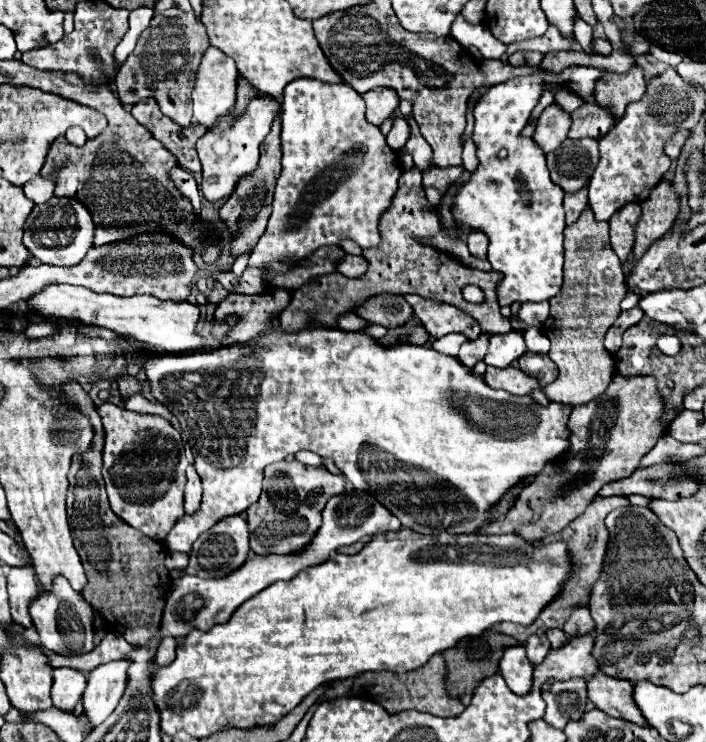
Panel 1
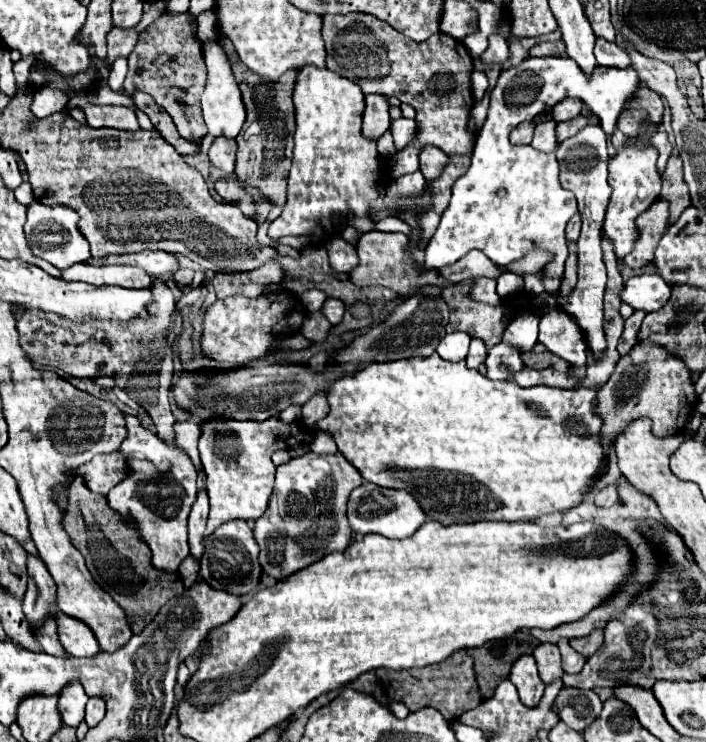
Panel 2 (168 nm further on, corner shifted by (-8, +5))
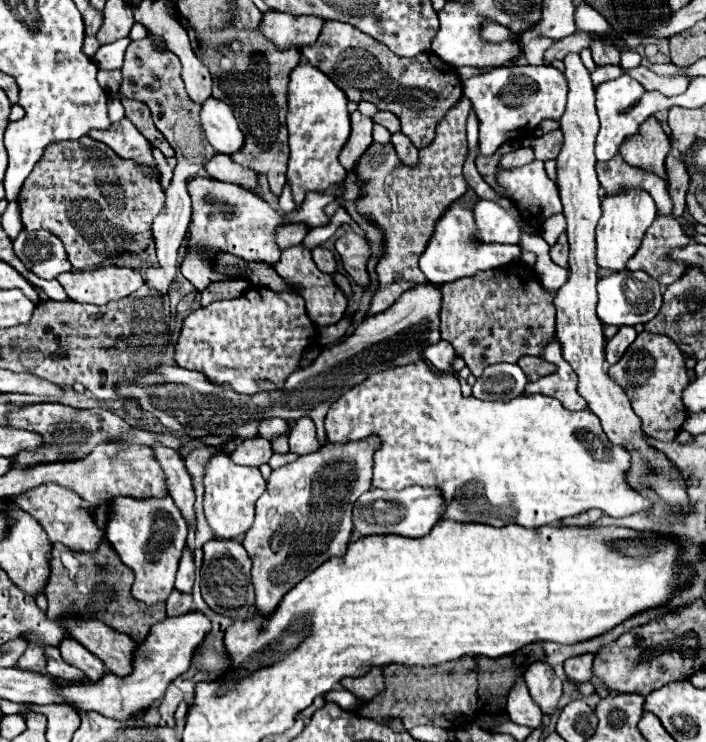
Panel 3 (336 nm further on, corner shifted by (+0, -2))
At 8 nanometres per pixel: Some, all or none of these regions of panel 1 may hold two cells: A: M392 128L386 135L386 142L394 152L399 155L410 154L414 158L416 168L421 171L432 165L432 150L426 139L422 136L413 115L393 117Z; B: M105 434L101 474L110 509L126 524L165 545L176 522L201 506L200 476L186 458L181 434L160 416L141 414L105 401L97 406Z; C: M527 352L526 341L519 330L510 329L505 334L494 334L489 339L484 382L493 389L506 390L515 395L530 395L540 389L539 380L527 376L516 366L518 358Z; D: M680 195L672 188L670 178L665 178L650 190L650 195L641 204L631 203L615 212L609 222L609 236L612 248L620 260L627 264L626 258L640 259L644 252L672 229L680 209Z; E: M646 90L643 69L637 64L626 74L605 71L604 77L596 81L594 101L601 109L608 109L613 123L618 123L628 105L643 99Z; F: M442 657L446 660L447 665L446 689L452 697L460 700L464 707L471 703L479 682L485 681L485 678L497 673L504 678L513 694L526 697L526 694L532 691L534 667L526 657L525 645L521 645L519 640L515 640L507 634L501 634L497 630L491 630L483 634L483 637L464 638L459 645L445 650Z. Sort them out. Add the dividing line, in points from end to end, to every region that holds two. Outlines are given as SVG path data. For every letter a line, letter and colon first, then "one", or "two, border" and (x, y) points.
A: two, border (405, 118), (409, 127), (409, 136), (398, 153)
B: two, border (189, 465), (186, 468), (186, 481), (182, 494), (183, 512), (185, 514)
C: two, border (515, 364), (513, 363), (506, 368), (487, 366)
D: two, border (640, 204), (641, 214), (634, 227), (634, 244), (630, 252), (631, 257)
E: one
F: two, border (520, 645), (510, 646), (503, 652), (498, 662), (499, 672)

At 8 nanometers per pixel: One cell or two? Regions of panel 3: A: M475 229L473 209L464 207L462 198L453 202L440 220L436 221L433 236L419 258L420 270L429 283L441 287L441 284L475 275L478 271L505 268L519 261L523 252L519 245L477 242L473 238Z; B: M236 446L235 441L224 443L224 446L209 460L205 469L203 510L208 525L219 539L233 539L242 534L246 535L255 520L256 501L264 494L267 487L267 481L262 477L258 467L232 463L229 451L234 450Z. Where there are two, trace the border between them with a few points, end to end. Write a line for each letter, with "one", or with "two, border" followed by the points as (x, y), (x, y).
A: one
B: one

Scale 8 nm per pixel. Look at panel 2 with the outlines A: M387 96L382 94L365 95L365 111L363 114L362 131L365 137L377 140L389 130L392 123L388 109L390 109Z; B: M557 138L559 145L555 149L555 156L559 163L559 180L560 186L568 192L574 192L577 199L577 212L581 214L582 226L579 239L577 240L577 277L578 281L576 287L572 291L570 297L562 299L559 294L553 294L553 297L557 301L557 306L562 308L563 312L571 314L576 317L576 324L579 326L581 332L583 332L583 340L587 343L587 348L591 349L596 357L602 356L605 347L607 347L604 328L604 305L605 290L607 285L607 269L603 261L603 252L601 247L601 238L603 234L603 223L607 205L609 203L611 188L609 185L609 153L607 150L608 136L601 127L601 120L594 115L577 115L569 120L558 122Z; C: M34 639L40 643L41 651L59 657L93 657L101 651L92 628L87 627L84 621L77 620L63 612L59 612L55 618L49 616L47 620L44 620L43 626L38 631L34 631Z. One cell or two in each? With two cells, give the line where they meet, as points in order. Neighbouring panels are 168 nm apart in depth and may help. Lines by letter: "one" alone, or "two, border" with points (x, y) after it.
A: one
B: two, border (600, 126), (585, 125), (571, 137), (559, 142)
C: two, border (55, 618), (57, 638), (67, 655)

